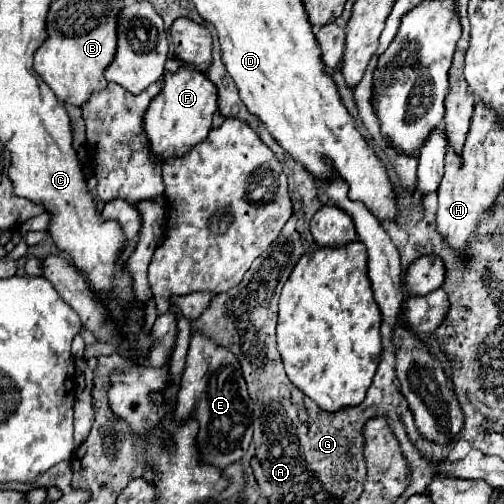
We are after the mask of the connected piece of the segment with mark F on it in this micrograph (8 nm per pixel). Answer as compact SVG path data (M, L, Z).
M184 65L176 73L166 73L162 91L152 99L144 115L144 127L152 153L166 161L168 157L178 157L182 151L190 151L190 147L202 143L212 129L212 115L216 109L216 87L204 73Z

